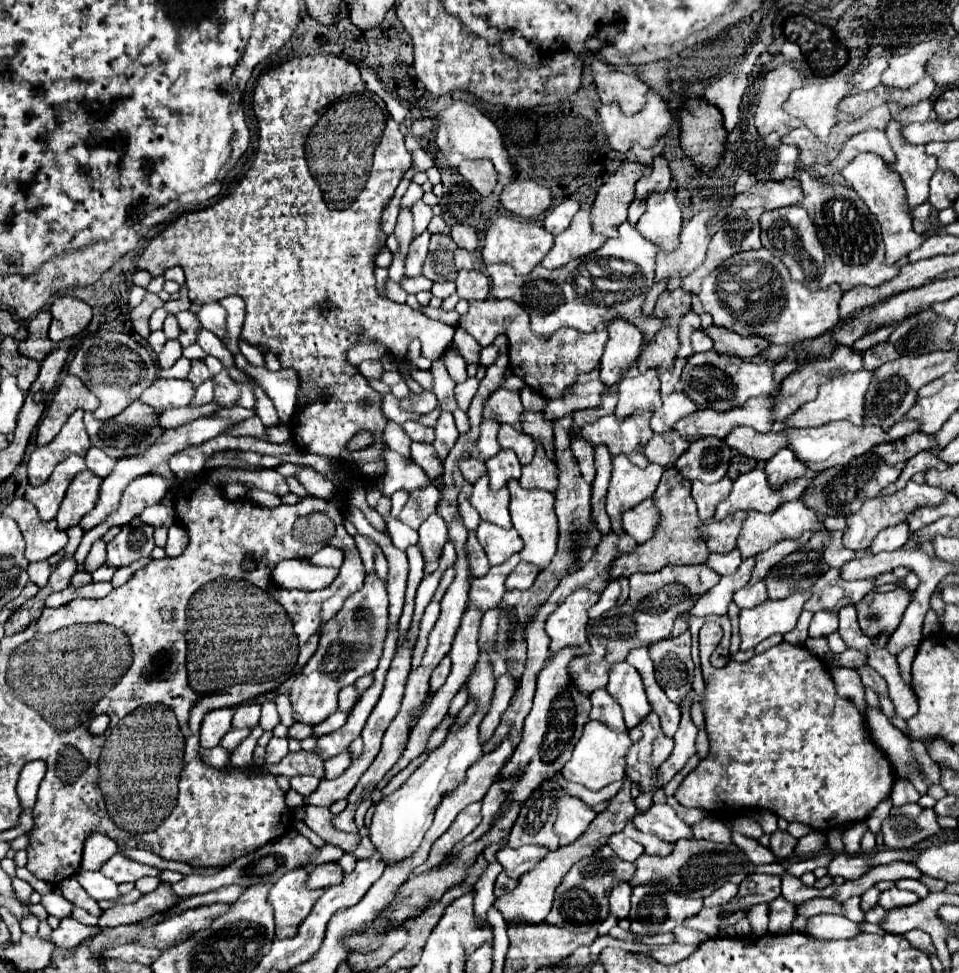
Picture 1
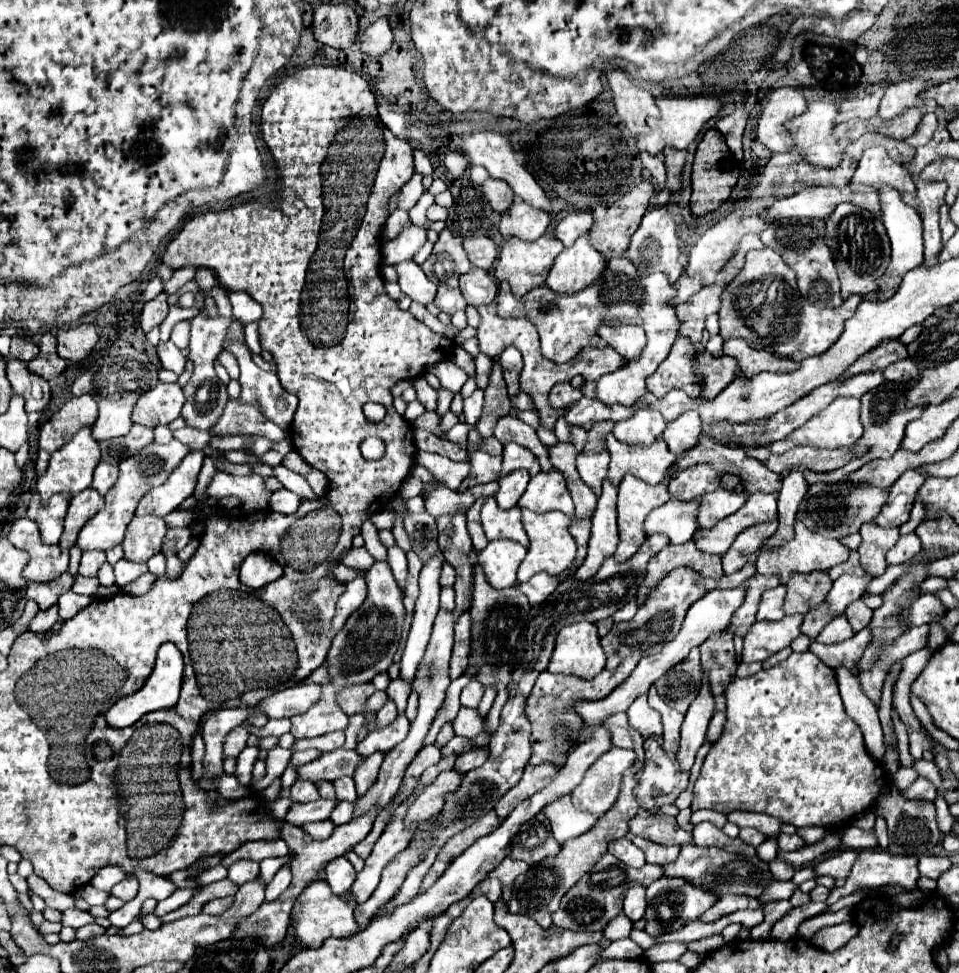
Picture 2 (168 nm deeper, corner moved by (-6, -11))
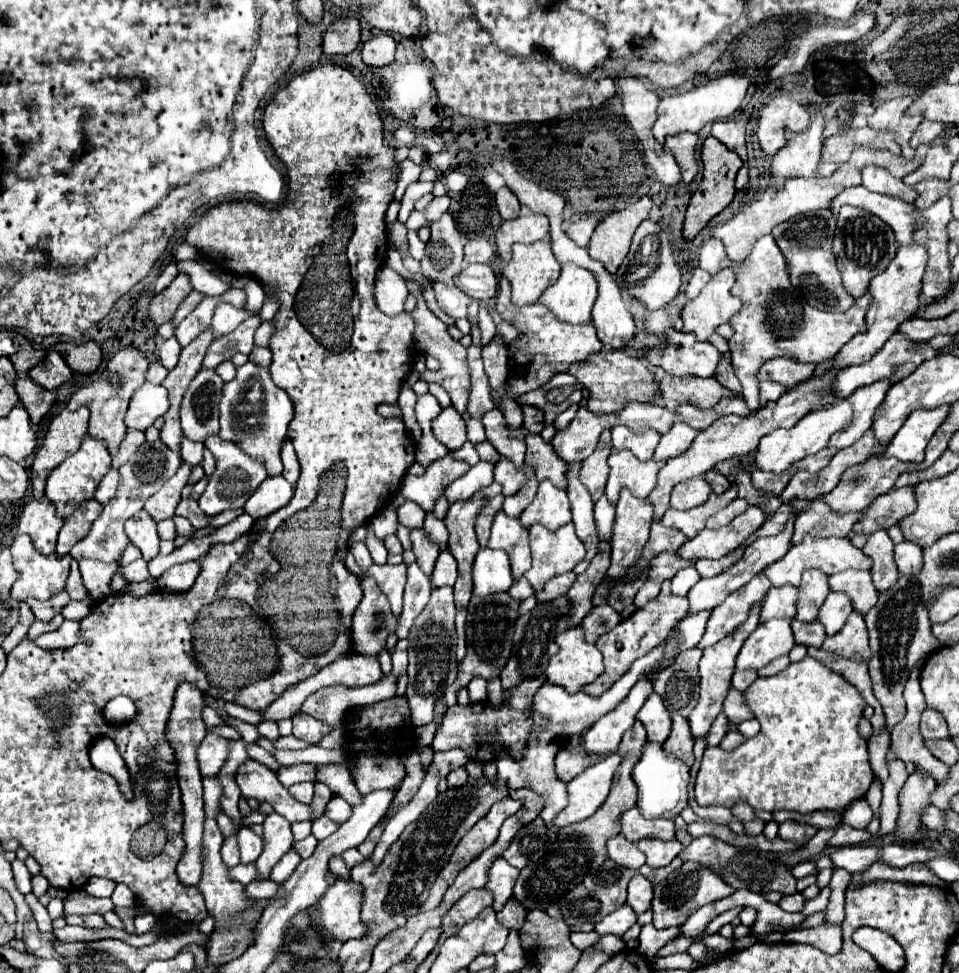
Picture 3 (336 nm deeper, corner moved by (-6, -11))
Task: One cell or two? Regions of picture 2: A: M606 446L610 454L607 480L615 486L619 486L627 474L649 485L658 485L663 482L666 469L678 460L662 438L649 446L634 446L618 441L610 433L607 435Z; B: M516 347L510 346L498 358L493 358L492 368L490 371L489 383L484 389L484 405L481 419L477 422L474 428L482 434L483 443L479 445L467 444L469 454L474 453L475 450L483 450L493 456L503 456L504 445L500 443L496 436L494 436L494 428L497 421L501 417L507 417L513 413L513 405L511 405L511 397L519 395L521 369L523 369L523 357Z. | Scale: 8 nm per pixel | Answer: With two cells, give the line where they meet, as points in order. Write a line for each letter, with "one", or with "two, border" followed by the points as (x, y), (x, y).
A: one
B: two, border (497, 358), (506, 384), (506, 392), (510, 398)

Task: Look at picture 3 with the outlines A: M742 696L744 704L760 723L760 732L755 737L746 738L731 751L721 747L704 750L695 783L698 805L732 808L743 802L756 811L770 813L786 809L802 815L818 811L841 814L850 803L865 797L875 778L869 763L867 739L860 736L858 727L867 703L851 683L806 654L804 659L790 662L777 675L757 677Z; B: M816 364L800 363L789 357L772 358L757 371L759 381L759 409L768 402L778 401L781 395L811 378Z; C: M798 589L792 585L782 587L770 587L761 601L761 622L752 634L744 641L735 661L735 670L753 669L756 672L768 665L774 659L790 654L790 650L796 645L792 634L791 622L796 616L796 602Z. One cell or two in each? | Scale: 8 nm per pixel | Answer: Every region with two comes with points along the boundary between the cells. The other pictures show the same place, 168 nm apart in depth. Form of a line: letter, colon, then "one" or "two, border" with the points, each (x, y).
A: one
B: two, border (759, 382), (764, 379), (770, 379), (790, 388)
C: two, border (791, 619), (787, 617), (773, 617), (761, 623)

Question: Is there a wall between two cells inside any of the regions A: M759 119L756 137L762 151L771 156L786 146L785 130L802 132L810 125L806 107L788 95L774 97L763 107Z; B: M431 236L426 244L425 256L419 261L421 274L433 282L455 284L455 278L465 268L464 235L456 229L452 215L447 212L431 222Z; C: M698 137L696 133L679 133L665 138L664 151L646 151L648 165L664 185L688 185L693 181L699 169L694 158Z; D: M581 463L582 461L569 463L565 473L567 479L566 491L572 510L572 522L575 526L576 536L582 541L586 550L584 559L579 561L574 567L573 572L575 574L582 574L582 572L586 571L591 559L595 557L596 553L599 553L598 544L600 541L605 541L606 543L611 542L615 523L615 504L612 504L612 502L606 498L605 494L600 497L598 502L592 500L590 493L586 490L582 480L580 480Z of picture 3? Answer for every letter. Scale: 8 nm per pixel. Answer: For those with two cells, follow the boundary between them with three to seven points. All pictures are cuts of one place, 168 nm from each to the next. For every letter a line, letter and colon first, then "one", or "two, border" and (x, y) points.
A: one
B: one
C: two, border (665, 150), (674, 157), (680, 169), (680, 182)
D: two, border (595, 502), (593, 518), (599, 541)

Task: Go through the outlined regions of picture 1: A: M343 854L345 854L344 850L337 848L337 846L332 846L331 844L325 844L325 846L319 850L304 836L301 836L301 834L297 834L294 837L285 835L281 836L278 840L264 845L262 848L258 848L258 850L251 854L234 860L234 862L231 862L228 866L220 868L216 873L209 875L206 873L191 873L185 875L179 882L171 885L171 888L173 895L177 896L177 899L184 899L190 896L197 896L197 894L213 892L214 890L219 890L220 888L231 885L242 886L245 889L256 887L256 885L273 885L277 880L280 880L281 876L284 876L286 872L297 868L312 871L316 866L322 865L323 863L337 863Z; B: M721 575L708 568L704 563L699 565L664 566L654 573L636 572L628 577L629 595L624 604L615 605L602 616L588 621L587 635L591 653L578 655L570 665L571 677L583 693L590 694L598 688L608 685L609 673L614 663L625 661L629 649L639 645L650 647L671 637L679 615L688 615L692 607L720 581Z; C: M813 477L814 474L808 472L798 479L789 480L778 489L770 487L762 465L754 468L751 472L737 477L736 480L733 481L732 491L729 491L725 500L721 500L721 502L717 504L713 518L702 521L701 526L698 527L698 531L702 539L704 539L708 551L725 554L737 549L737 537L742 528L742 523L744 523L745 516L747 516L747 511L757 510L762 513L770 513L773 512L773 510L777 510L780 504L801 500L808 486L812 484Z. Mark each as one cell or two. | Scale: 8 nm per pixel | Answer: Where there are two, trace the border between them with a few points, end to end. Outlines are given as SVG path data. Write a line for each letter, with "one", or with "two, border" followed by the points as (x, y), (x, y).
A: one
B: one
C: two, border (746, 511), (736, 510), (719, 519), (713, 518)

